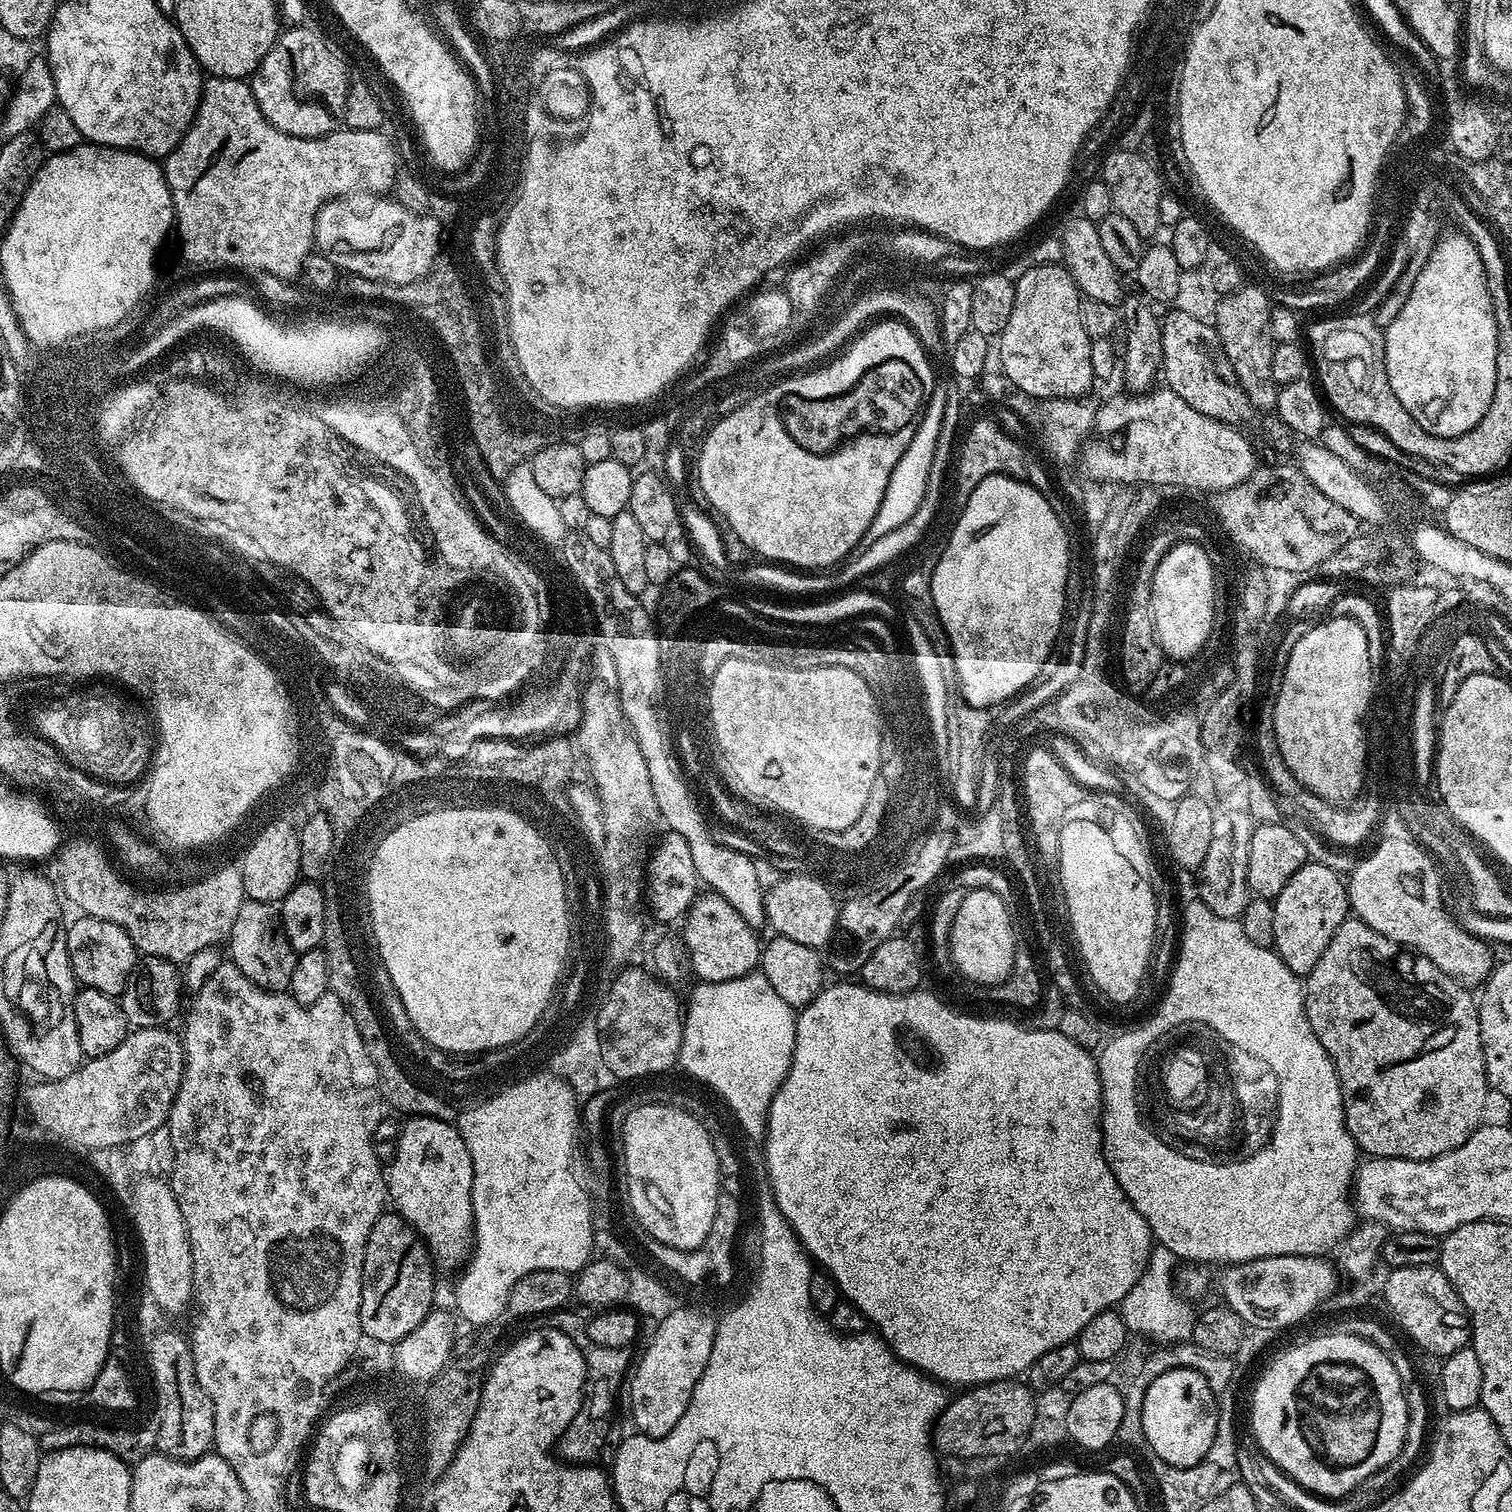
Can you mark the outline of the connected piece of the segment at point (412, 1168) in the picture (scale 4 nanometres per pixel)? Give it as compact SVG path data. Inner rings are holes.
M413 1115L403 1121L395 1158L386 1168L386 1192L394 1203L395 1211L424 1239L433 1261L444 1268L459 1269L474 1248L472 1223L472 1163L462 1142L459 1127L447 1120L426 1115Z

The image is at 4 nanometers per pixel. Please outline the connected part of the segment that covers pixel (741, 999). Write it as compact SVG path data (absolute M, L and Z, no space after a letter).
M759 970L748 972L742 978L730 978L726 982L700 982L695 986L697 988L693 990L688 1004L686 1000L686 1011L683 1013L684 1037L680 1043L679 1067L684 1067L704 1086L709 1088L716 1085L716 1088L720 1088L719 1098L726 1098L735 1105L748 1132L755 1136L764 1135L768 1127L770 1102L792 1065L797 1009L776 993L774 986L770 986L764 973Z

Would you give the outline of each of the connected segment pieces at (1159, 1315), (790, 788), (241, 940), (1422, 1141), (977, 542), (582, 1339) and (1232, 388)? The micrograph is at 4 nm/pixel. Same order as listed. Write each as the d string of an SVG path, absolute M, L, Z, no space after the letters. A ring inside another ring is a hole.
M1153 1247L1146 1270L1142 1270L1142 1278L1134 1282L1134 1286L1126 1294L1122 1302L1122 1315L1129 1333L1149 1336L1157 1340L1157 1345L1179 1344L1180 1341L1191 1341L1194 1322L1198 1315L1187 1299L1174 1287L1174 1257L1170 1250Z
M734 657L723 661L718 666L709 686L709 710L708 719L710 729L716 738L716 746L719 749L719 759L722 764L728 767L728 772L732 775L734 783L740 787L739 795L752 800L757 800L760 804L765 804L768 808L773 808L776 812L785 812L788 816L793 816L797 825L805 828L817 828L822 831L842 831L846 830L859 815L862 814L867 802L867 795L874 783L874 778L880 773L880 746L882 715L875 708L874 696L870 686L867 685L864 676L859 676L851 668L839 668L838 666L822 666L818 669L792 669L784 671L784 667L775 667L765 662L746 661L745 658Z
M245 899L244 904L238 910L238 918L234 918L234 926L226 941L226 948L232 951L231 963L236 964L238 970L242 970L242 974L246 974L246 978L250 978L250 982L254 982L259 988L266 988L270 992L284 992L287 989L290 974L294 974L297 953L292 951L284 929L280 926L279 911L273 905Z
M1349 918L1342 922L1342 926L1338 926L1330 946L1326 946L1322 958L1318 958L1318 966L1310 970L1303 986L1306 1018L1314 1034L1318 1034L1318 1042L1322 1042L1326 1054L1330 1054L1336 1073L1340 1076L1344 1121L1361 1153L1368 1152L1364 1154L1372 1158L1387 1156L1389 1160L1429 1160L1462 1146L1462 1142L1466 1142L1466 1138L1470 1138L1473 1132L1481 1127L1482 1106L1489 1086L1484 1069L1478 1004L1474 996L1468 993L1471 991L1465 985L1442 974L1442 970L1438 970L1438 966L1434 966L1434 962L1430 962L1426 957L1401 948L1390 938L1378 934L1378 930L1370 930L1370 926L1366 926L1361 920Z
M987 476L982 482L978 482L967 493L968 501L948 536L948 545L942 548L940 560L930 573L930 591L933 596L933 607L936 616L942 622L948 641L952 644L952 656L956 660L956 672L962 681L962 698L966 698L968 708L990 708L1002 705L1005 701L1011 701L1017 694L1023 692L1041 675L1040 667L1049 663L1048 655L1052 652L1052 643L1056 635L1061 635L1062 625L1066 620L1066 607L1064 591L1069 571L1069 547L1068 531L1064 523L1054 514L1050 502L1042 498L1042 494L1034 486L1026 482L1016 480L1012 476Z
M563 1308L557 1312L551 1312L548 1320L552 1328L566 1334L583 1351L587 1388L579 1411L576 1412L571 1420L570 1426L557 1440L556 1450L559 1457L567 1463L591 1465L597 1461L595 1459L603 1450L610 1434L610 1420L607 1415L614 1400L614 1388L610 1384L618 1381L622 1373L626 1371L626 1374L629 1371L632 1364L632 1357L630 1358L632 1352L629 1348L604 1347L592 1342L588 1336L585 1317L582 1318L578 1313L570 1309ZM600 1381L608 1384L598 1385Z
M1172 310L1168 317L1163 317L1160 329L1164 351L1162 380L1170 391L1178 394L1199 414L1220 423L1244 426L1242 424L1248 424L1258 416L1258 409L1250 402L1246 390L1242 390L1234 374L1234 366L1230 366L1230 358L1226 358L1212 324L1199 321L1190 313Z

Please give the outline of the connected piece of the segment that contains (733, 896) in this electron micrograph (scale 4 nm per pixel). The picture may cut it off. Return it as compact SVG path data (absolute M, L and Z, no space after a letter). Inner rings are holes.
M680 768L674 772L652 772L650 786L654 786L654 802L658 802L663 827L681 838L686 838L686 846L690 846L690 854L694 857L694 870L699 883L705 889L726 898L726 902L730 902L730 906L734 906L734 910L742 914L742 922L753 926L760 926L760 923L763 925L766 920L766 888L765 885L760 885L760 872L755 864L757 861L751 855L738 854L738 850L730 850L710 838L706 817L700 813L684 776L685 773Z

